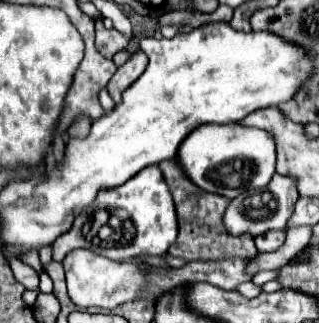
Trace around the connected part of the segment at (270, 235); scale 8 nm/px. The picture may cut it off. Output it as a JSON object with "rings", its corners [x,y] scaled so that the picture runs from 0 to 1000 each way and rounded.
{"rings":[[[837,715],[799,734],[799,759],[812,777],[868,777],[893,752],[893,715]]]}

